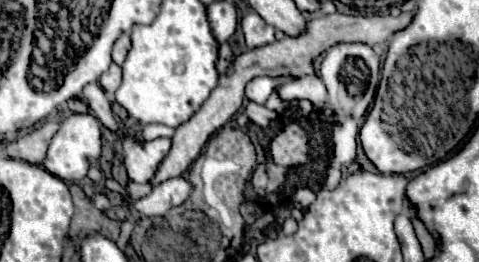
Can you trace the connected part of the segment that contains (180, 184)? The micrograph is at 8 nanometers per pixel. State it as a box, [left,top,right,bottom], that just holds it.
[126,177,190,217]

